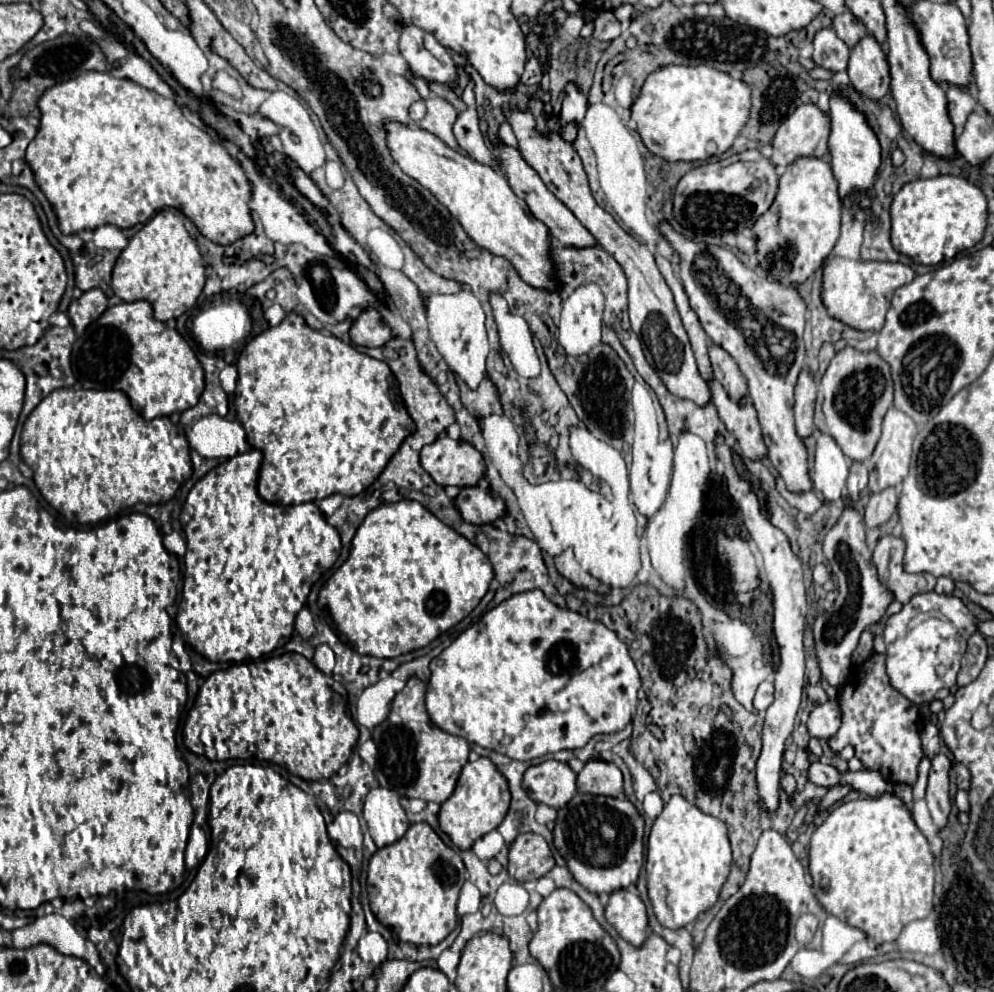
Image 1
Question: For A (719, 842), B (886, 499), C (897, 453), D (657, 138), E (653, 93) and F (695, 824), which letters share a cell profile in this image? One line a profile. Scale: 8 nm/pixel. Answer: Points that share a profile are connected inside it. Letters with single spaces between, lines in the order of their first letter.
A F
B
C
D E

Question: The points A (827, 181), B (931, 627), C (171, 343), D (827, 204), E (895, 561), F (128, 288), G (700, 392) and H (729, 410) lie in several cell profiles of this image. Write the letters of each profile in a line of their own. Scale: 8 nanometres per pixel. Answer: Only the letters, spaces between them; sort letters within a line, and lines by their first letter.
A D
B
C
E
F
G
H

